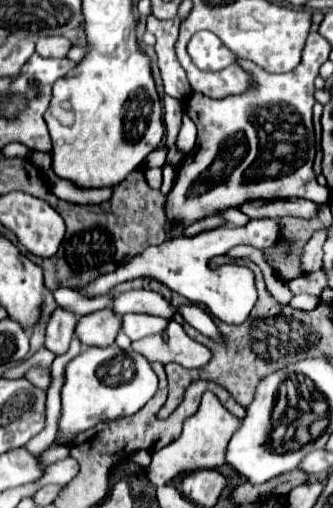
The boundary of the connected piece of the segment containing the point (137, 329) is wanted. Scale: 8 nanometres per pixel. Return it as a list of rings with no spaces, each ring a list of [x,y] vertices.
[[[124,314],[122,330],[128,334],[130,340],[140,340],[144,336],[164,334],[164,326],[168,326],[168,322],[168,318],[152,314]]]

